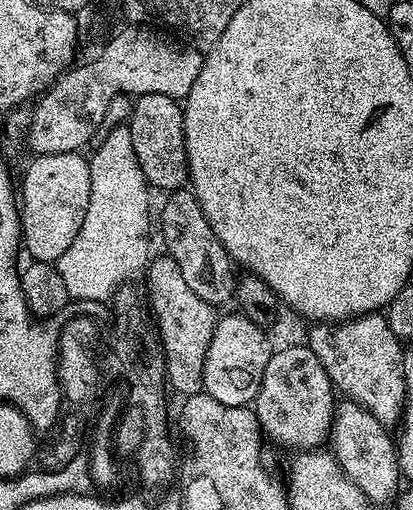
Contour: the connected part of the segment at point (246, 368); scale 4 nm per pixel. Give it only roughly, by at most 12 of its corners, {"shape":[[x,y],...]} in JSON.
{"shape":[[245,314],[219,319],[203,393],[255,403],[274,346]]}

